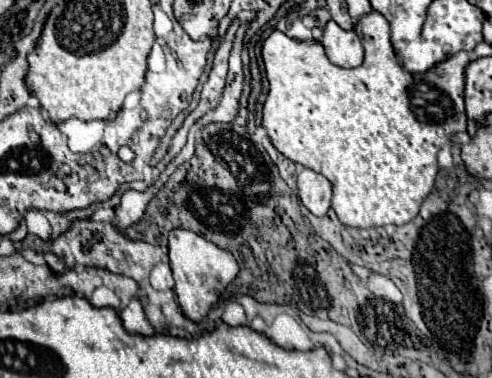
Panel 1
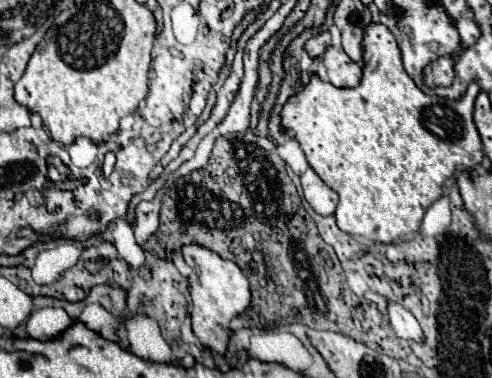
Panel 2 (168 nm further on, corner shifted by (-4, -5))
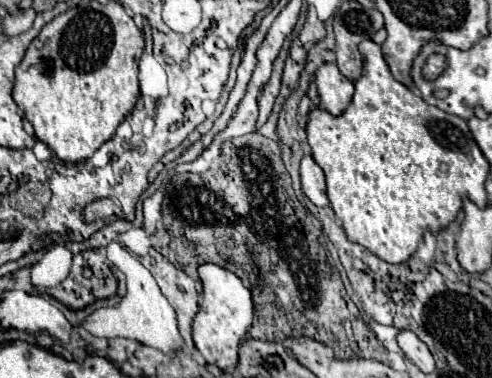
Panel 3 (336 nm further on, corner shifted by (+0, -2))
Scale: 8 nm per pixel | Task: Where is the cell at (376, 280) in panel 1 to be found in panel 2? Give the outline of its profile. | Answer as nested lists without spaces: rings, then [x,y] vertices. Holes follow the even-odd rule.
[[[388,303],[388,311],[390,311],[390,325],[392,325],[394,333],[400,339],[424,343],[422,327],[414,319],[414,315],[410,315],[410,311],[406,311],[404,307],[400,307],[398,303]]]

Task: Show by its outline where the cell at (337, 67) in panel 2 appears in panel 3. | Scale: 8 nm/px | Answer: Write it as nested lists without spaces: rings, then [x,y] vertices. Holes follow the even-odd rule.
[[[322,64],[316,72],[316,84],[320,94],[320,106],[332,114],[340,114],[354,94],[354,82],[346,80],[342,72],[338,72],[336,64]]]

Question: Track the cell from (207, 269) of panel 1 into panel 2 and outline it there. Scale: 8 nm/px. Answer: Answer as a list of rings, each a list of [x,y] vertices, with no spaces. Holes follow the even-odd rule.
[[[186,245],[182,247],[184,261],[192,267],[190,281],[190,297],[192,297],[192,329],[198,337],[200,345],[224,355],[230,343],[230,321],[244,313],[244,309],[250,305],[250,283],[248,277],[240,271],[240,267],[232,261],[222,259],[220,255],[214,255],[214,251],[198,245]]]

